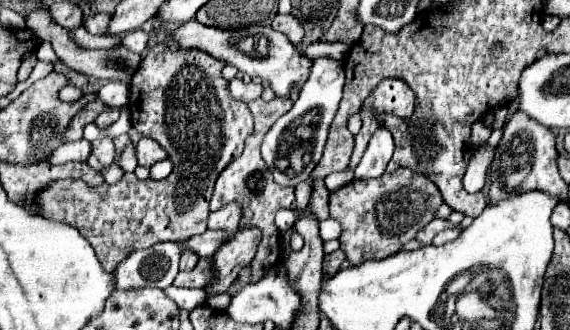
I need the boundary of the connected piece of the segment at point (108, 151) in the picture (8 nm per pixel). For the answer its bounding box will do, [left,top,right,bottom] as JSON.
[88,141,116,173]

